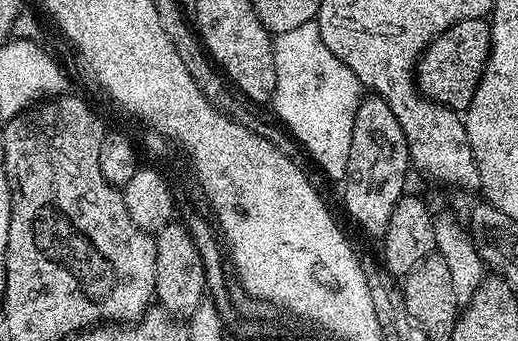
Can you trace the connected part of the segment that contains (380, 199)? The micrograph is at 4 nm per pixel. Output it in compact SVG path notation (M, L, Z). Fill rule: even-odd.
M374 93L360 98L357 117L353 117L353 145L349 145L347 176L342 179L341 187L344 209L365 234L382 237L387 232L389 217L393 217L397 201L405 194L403 186L407 183L410 157L405 133L397 117L393 117L393 109Z

